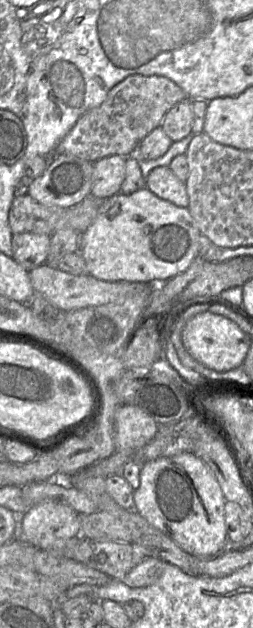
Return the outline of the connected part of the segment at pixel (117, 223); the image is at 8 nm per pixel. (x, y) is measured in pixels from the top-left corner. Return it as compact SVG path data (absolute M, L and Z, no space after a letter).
M145 187L129 195L117 193L102 199L94 221L80 236L78 252L85 261L87 274L96 279L160 285L184 272L198 257L199 237L200 231L187 208L161 199Z

